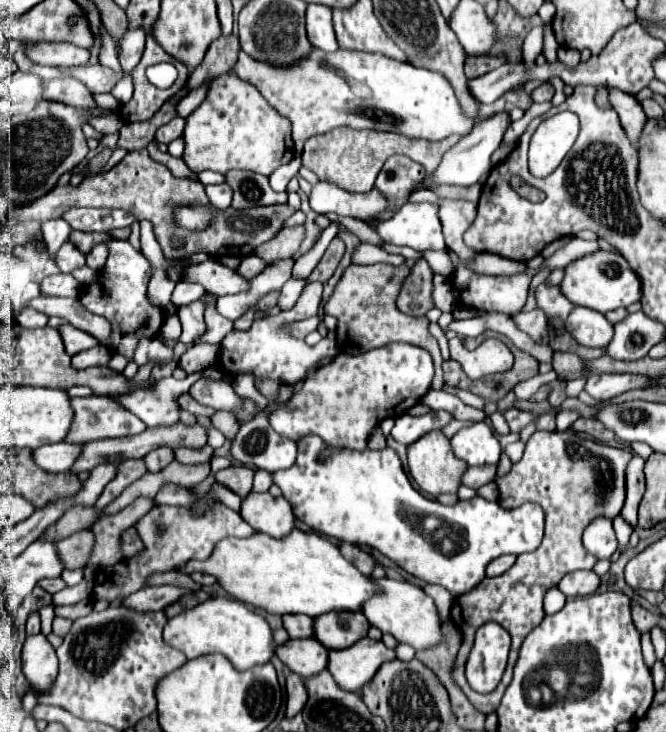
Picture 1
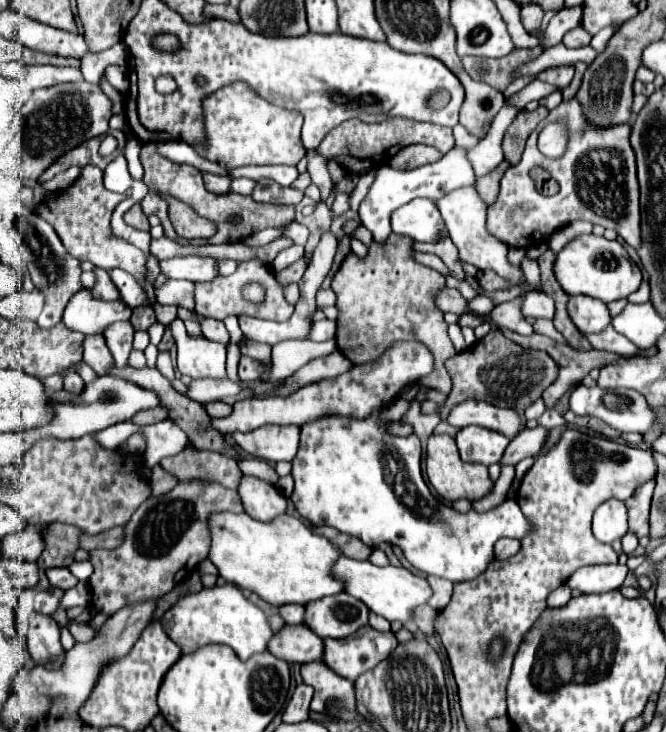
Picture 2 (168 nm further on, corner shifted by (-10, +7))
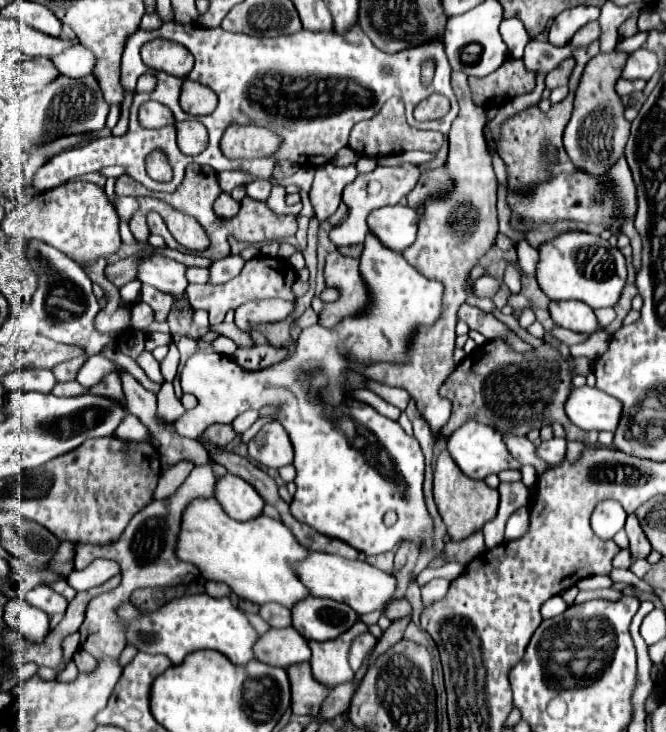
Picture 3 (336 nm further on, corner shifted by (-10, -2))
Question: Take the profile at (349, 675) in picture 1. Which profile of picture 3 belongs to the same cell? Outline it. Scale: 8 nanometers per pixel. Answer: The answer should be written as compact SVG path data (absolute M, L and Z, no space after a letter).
M359 622L351 632L339 636L339 640L327 640L327 642L309 642L313 656L309 660L311 670L315 672L315 680L321 684L327 684L327 688L335 688L343 682L351 682L355 678L355 672L349 666L349 650L357 636L369 632L369 626Z

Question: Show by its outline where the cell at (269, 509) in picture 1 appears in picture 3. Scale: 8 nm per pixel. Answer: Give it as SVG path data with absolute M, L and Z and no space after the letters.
M227 474L217 480L215 496L223 510L239 522L259 518L265 508L265 500L259 496L259 492L233 474Z

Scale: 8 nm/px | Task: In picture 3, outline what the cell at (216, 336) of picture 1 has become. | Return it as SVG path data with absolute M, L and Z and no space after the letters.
M259 254L257 258L251 258L239 276L225 284L189 284L187 286L187 298L189 306L193 310L203 308L209 312L209 322L219 324L223 322L227 310L235 310L241 304L247 304L251 300L267 300L267 298L283 298L283 300L295 300L291 292L291 284L295 282L295 270L287 264L283 258L271 258Z

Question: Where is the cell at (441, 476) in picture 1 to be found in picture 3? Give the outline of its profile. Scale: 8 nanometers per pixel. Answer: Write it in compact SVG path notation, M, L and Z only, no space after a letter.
M443 450L437 456L435 462L435 472L433 472L433 496L435 496L435 504L437 510L443 518L443 522L447 524L449 536L453 540L463 540L467 538L471 532L479 530L487 520L491 520L497 512L499 506L499 492L489 488L483 480L471 480L467 478L459 466L453 462L451 454L447 450Z

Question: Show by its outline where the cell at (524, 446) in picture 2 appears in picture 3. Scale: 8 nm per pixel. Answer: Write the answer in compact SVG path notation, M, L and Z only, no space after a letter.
M551 438L547 442L541 442L541 446L537 448L537 456L549 466L559 464L565 458L565 438Z

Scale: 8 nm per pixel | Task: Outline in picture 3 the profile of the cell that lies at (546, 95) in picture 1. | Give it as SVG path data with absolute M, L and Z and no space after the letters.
M571 58L571 60L565 60L563 64L559 64L559 68L551 70L551 72L547 74L545 86L547 86L549 90L553 90L553 88L557 88L557 86L567 86L573 68L575 68L575 60L573 60L573 58Z

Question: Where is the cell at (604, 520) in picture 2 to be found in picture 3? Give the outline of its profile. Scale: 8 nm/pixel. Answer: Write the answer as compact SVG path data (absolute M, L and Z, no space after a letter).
M605 500L599 504L591 516L591 528L601 540L611 540L625 526L627 512L615 500Z

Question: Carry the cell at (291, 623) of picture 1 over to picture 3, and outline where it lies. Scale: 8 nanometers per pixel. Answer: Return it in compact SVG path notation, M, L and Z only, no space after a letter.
M263 604L259 610L259 616L271 626L271 628L287 628L291 626L291 612L279 604Z

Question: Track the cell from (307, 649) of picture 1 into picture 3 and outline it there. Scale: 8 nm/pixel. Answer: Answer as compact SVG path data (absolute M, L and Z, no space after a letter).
M271 628L259 638L259 644L255 644L255 658L269 666L289 668L299 662L309 662L311 648L295 628Z

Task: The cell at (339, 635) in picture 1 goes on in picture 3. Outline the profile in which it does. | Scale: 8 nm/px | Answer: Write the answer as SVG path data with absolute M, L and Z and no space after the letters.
M309 596L301 600L293 610L293 626L307 640L327 642L341 634L345 634L355 622L359 622L359 614L343 604L329 598Z

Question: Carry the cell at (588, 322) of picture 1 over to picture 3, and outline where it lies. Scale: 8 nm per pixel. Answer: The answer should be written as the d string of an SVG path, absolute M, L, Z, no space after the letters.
M569 300L569 302L551 302L549 304L549 314L553 318L555 324L573 330L573 332L581 332L581 334L593 334L599 328L597 316L595 312L579 302L579 300Z

